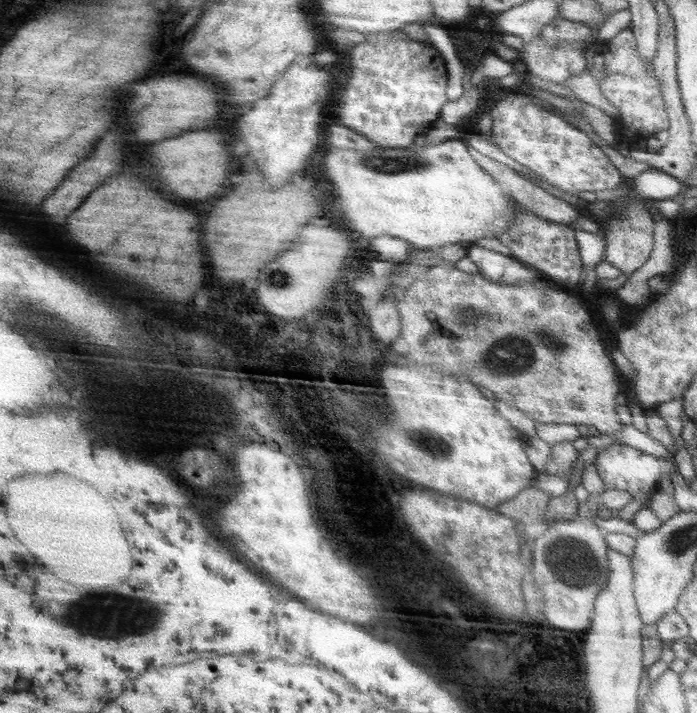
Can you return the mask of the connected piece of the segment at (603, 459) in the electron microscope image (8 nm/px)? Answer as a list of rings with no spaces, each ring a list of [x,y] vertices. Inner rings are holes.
[[[613,443],[598,451],[593,460],[594,468],[599,477],[606,483],[609,489],[626,491],[632,495],[632,499],[638,500],[644,493],[652,494],[658,487],[658,479],[662,474],[669,476],[670,472],[678,471],[678,468],[670,458],[654,457],[629,445]]]

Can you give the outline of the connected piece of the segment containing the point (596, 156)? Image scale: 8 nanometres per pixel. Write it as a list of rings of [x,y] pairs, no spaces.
[[[501,95],[500,100],[495,104],[490,112],[493,118],[493,134],[494,140],[500,145],[507,154],[514,158],[520,164],[526,164],[532,172],[536,172],[538,176],[542,176],[544,180],[548,180],[554,186],[564,188],[568,194],[577,196],[579,192],[589,190],[614,190],[620,182],[622,176],[616,170],[616,166],[608,160],[605,152],[600,152],[600,148],[596,142],[592,142],[586,134],[580,136],[580,128],[570,124],[564,117],[558,117],[554,111],[549,109],[538,110],[534,101],[531,101],[524,95]]]

